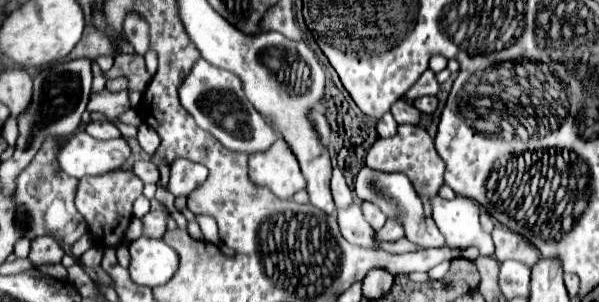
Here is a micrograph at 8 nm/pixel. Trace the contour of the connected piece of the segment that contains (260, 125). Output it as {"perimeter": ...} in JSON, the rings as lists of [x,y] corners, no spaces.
{"perimeter":[[[204,58],[196,60],[190,74],[180,84],[178,94],[180,94],[182,106],[194,116],[200,128],[214,134],[230,150],[262,152],[262,150],[268,150],[276,140],[276,134],[266,124],[262,114],[256,112],[256,108],[244,96],[244,88],[240,86],[238,76],[208,64]]]}

